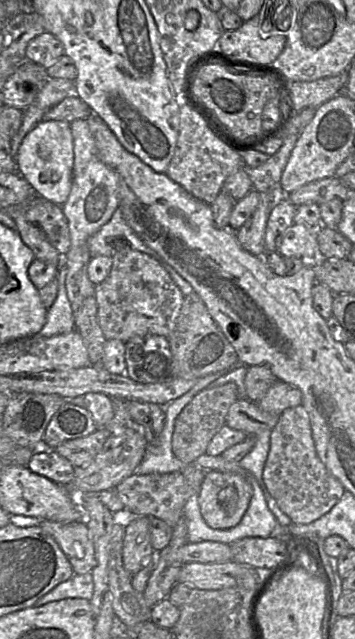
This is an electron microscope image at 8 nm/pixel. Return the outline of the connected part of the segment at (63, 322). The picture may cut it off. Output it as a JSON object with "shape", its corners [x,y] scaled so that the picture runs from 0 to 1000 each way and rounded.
{"shape":[[[163,413],[155,438],[163,444],[161,465],[144,480],[132,484],[130,504],[107,520],[121,527],[194,521],[211,515],[206,487],[183,451],[183,424],[175,413]]]}

